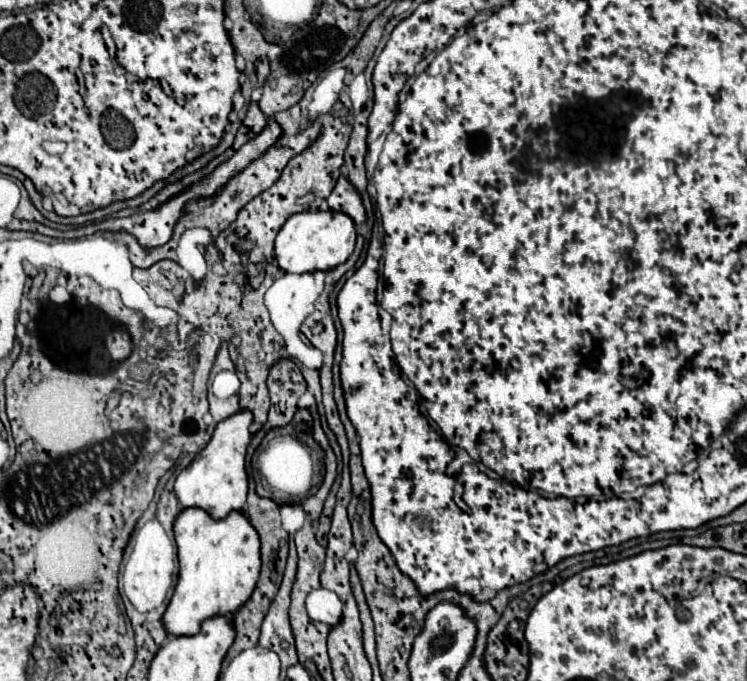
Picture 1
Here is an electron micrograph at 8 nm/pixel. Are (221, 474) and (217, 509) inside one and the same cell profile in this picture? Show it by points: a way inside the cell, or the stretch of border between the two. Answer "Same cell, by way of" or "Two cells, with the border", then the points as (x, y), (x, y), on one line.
Same cell, by way of (222, 492)

